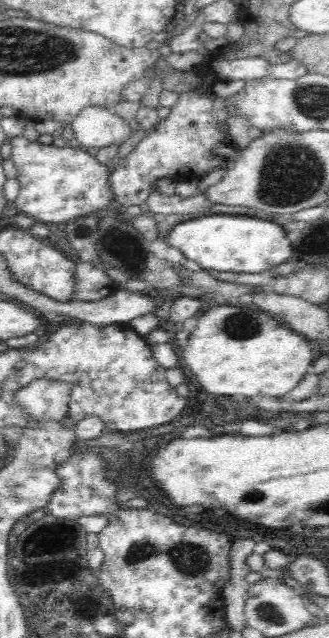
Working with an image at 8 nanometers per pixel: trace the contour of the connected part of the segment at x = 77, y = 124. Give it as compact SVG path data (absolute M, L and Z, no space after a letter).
M90 107L70 126L74 132L73 143L84 150L102 149L105 146L120 146L133 133L134 129L112 110Z

